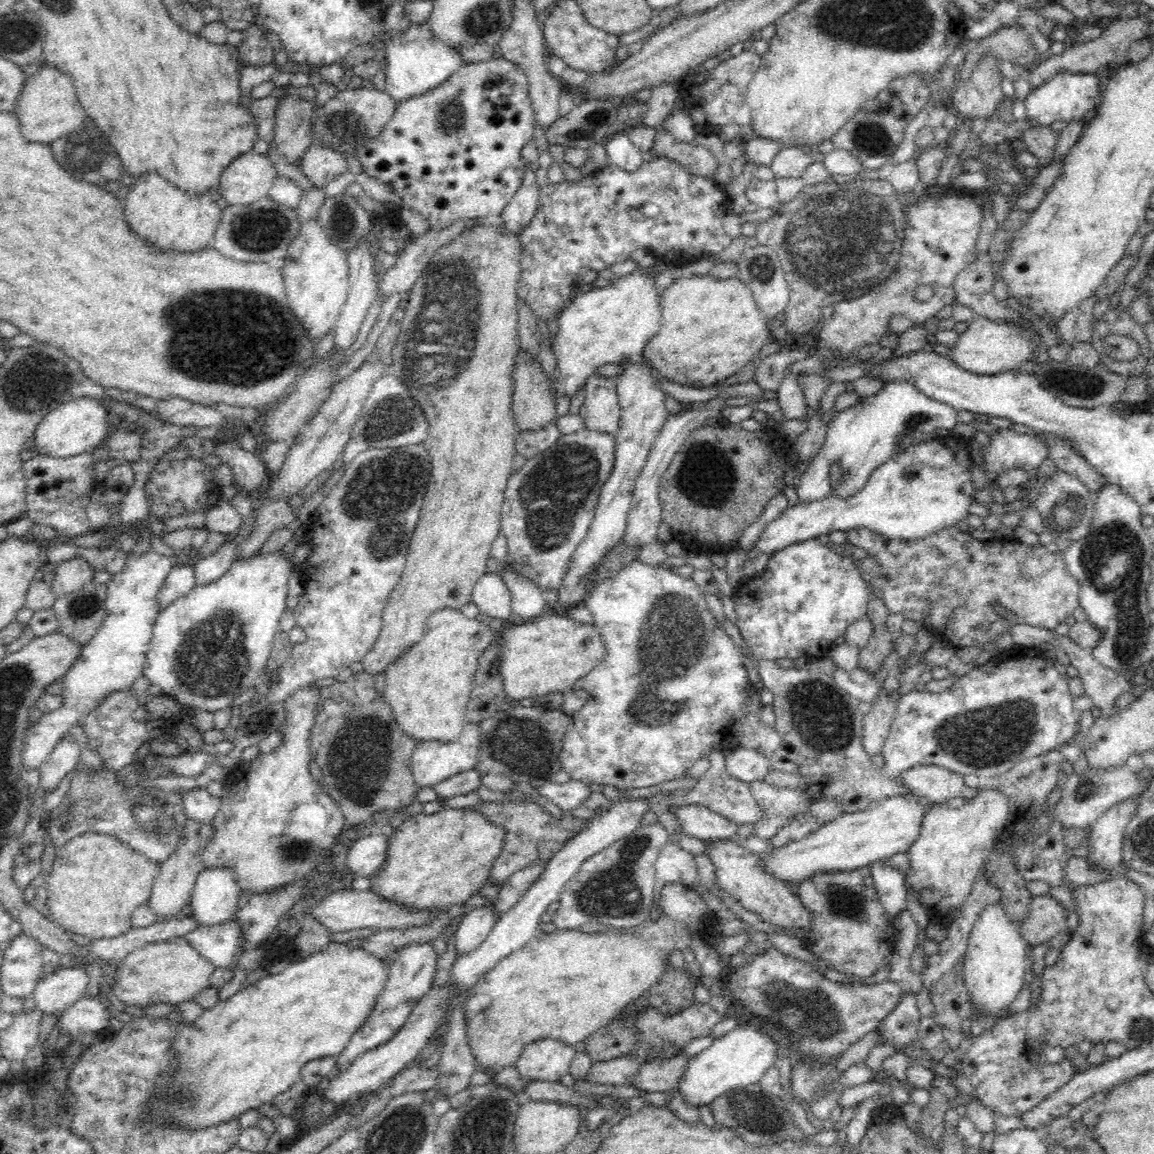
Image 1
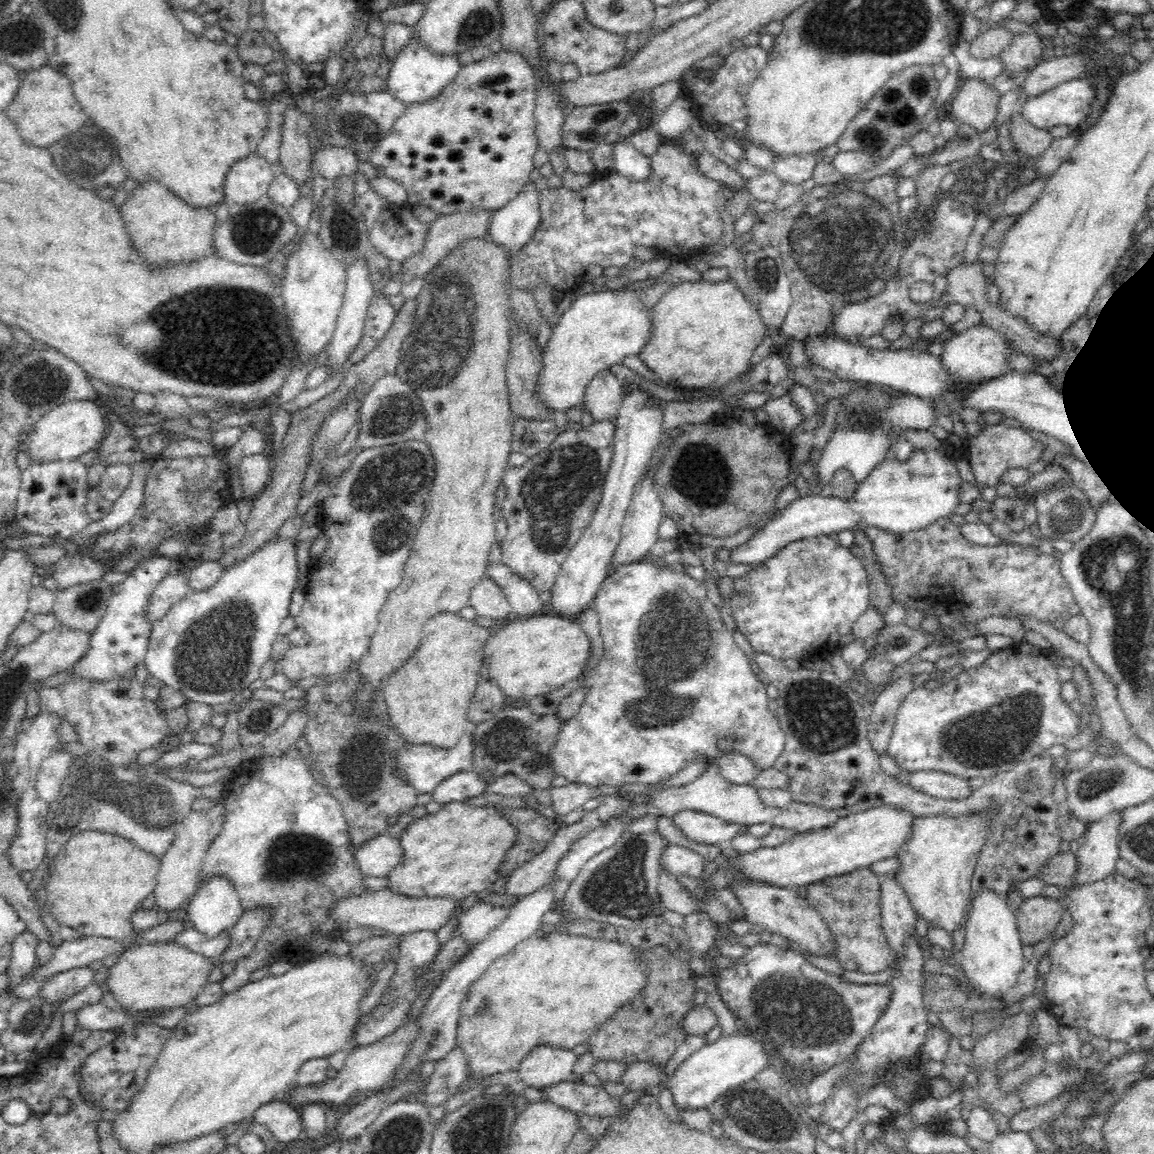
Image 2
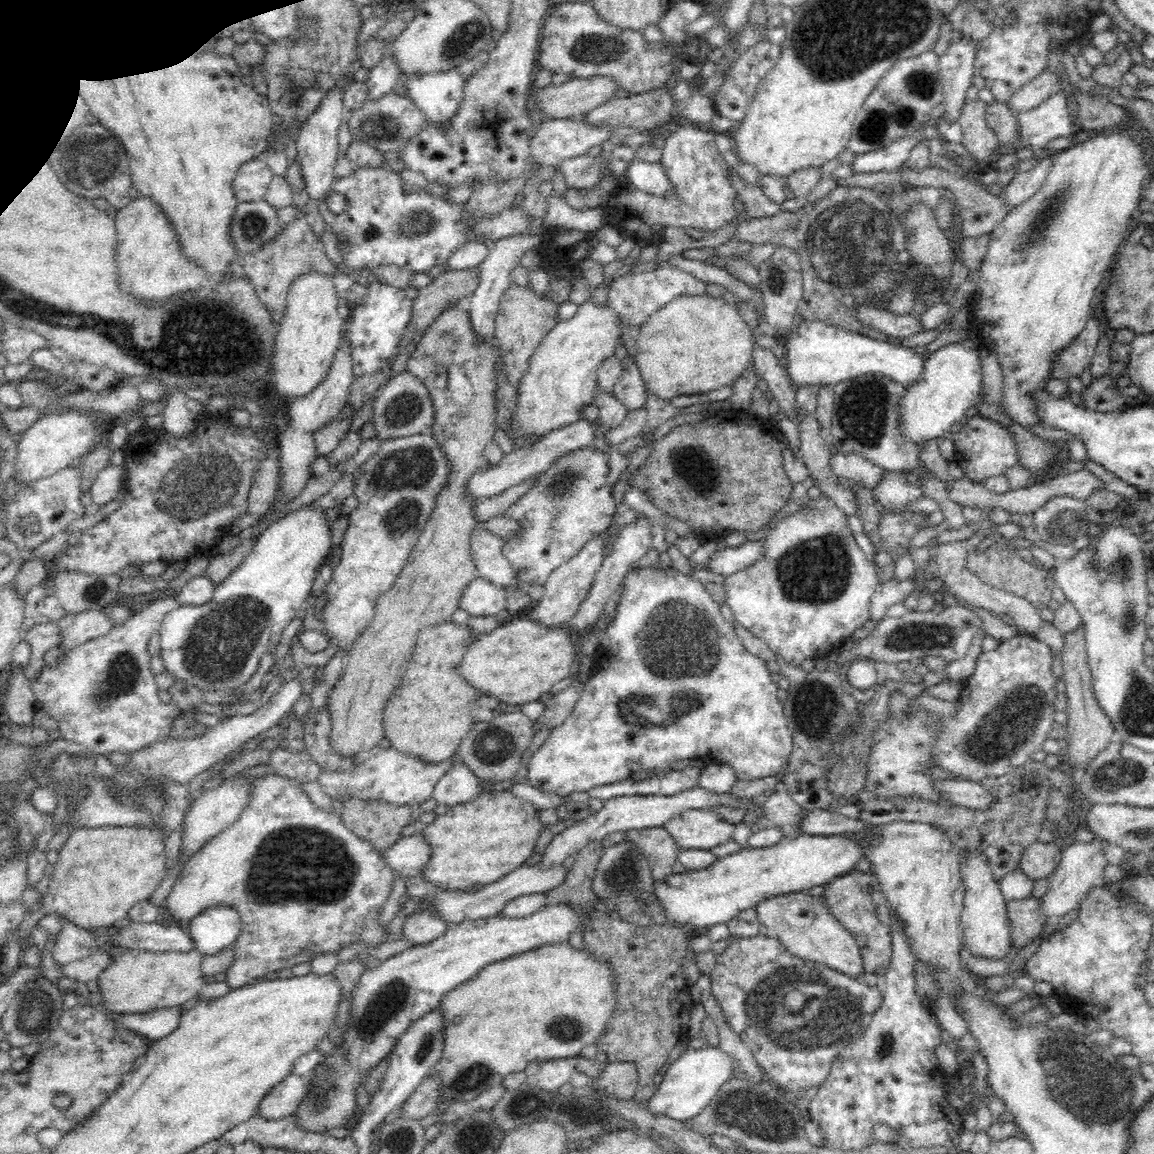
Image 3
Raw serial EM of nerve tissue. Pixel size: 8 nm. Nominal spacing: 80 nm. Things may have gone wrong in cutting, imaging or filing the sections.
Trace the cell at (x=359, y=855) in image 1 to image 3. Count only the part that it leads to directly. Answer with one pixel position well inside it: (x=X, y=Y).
(x=406, y=857)

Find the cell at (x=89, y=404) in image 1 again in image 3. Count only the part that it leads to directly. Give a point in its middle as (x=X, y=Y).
(x=55, y=441)

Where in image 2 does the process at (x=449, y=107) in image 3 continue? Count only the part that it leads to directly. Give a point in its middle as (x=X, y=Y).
(x=417, y=75)

